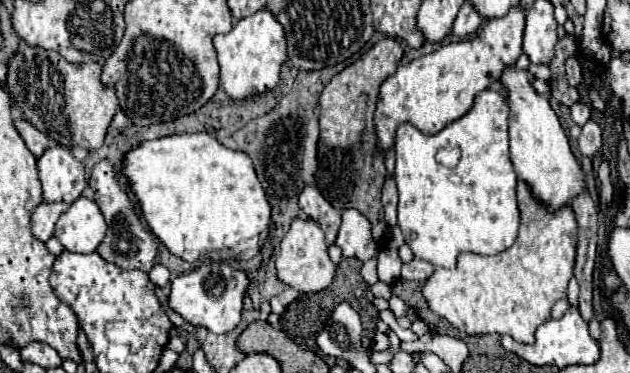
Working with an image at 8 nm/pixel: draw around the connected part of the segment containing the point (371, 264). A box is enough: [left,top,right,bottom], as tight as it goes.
[362,257,378,285]

